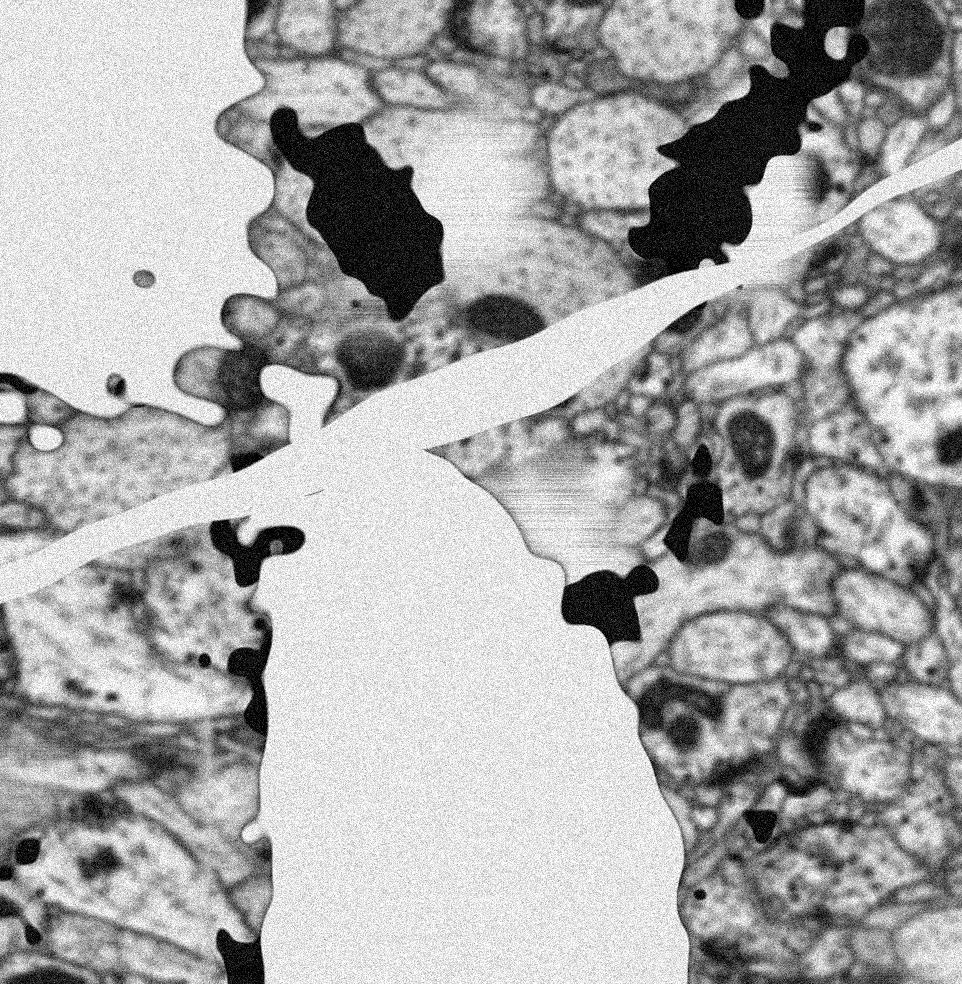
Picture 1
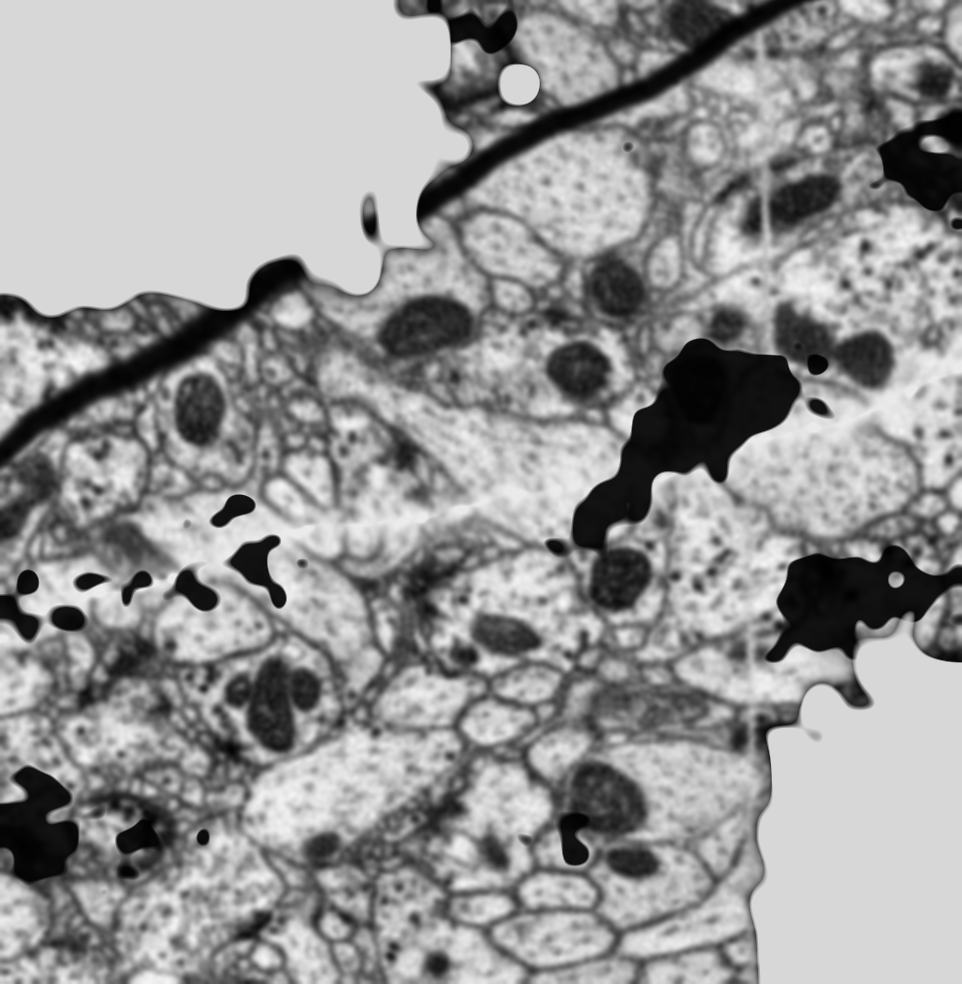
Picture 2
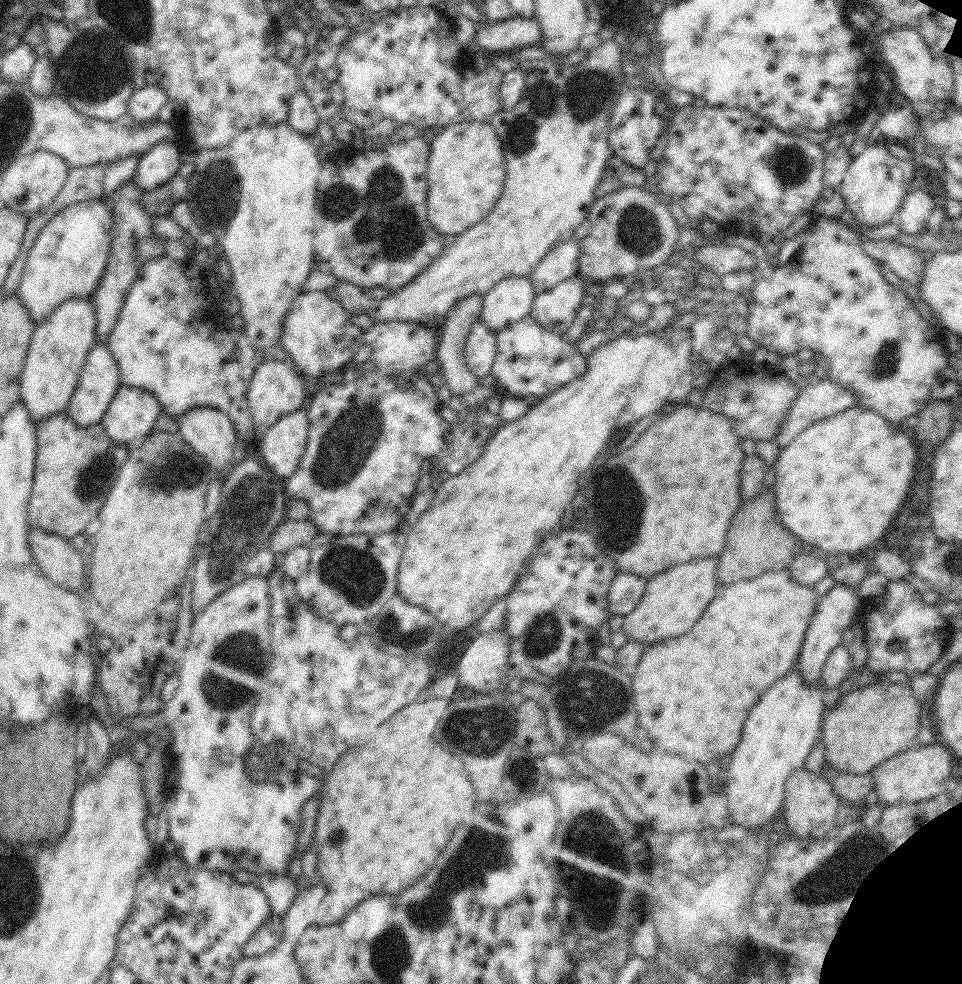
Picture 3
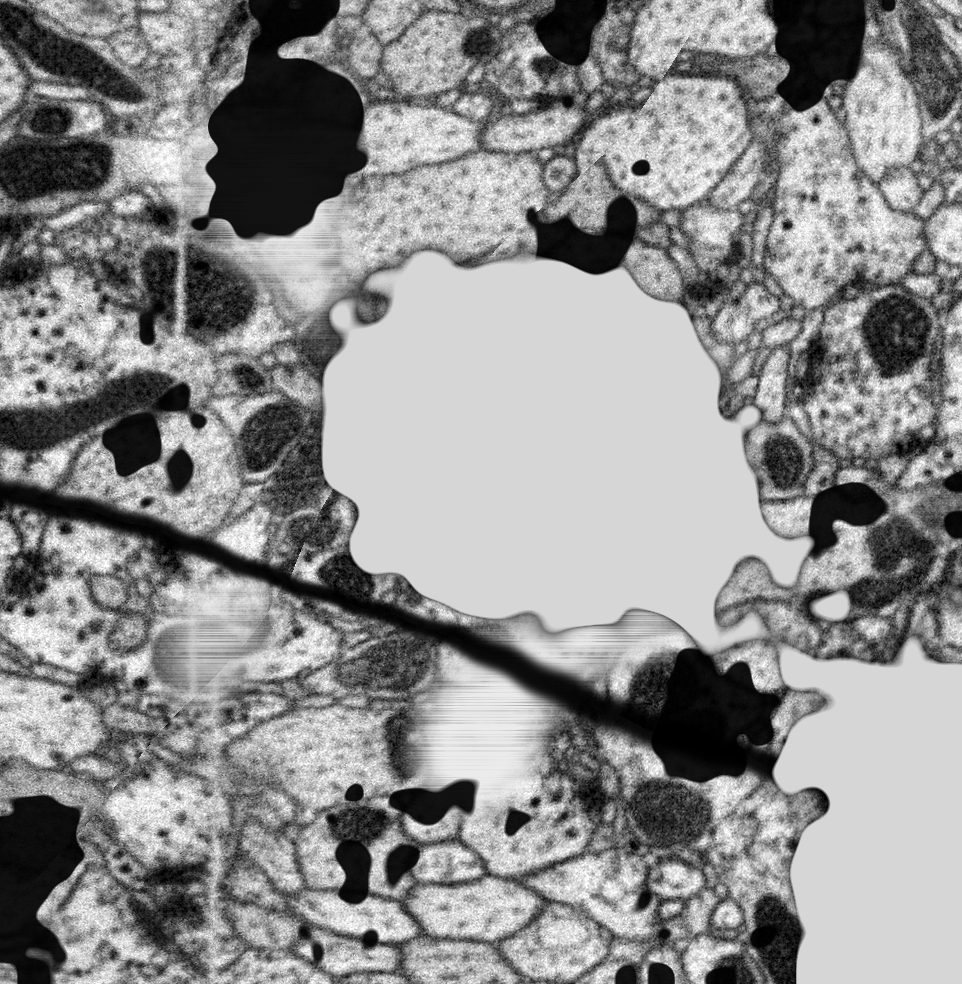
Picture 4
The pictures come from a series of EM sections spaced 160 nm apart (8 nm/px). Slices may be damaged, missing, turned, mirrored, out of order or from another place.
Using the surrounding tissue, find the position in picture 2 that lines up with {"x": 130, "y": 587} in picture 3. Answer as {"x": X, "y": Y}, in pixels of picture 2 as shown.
{"x": 708, "y": 784}

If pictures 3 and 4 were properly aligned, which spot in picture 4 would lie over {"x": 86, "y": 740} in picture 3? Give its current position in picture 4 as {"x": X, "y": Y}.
{"x": 75, "y": 772}

